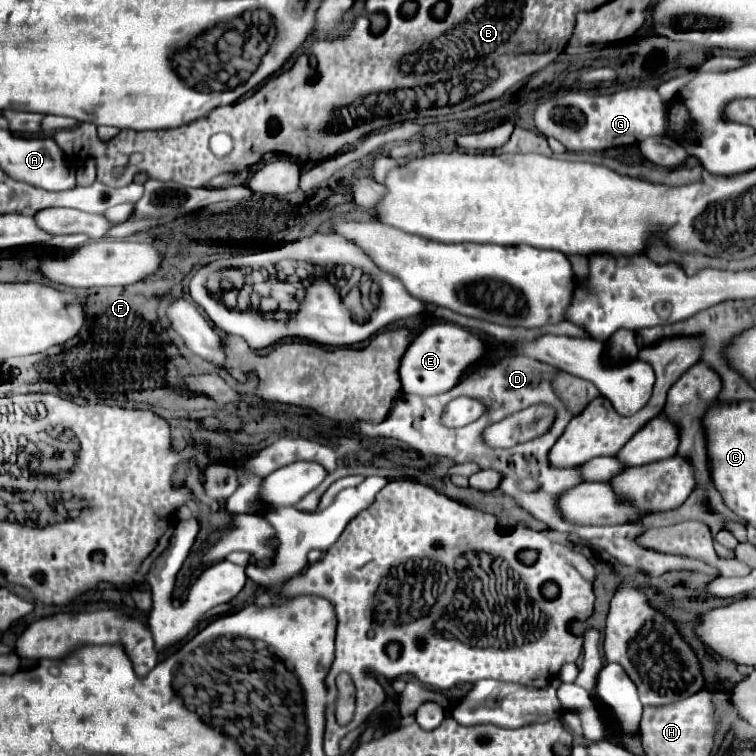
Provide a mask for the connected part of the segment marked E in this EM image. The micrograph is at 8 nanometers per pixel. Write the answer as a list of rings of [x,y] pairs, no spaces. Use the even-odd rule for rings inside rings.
[[[433,323],[409,343],[405,357],[401,357],[399,365],[401,387],[405,393],[415,393],[415,395],[445,393],[453,385],[457,385],[463,371],[473,363],[477,363],[483,355],[485,355],[485,345],[477,335],[453,323]]]

